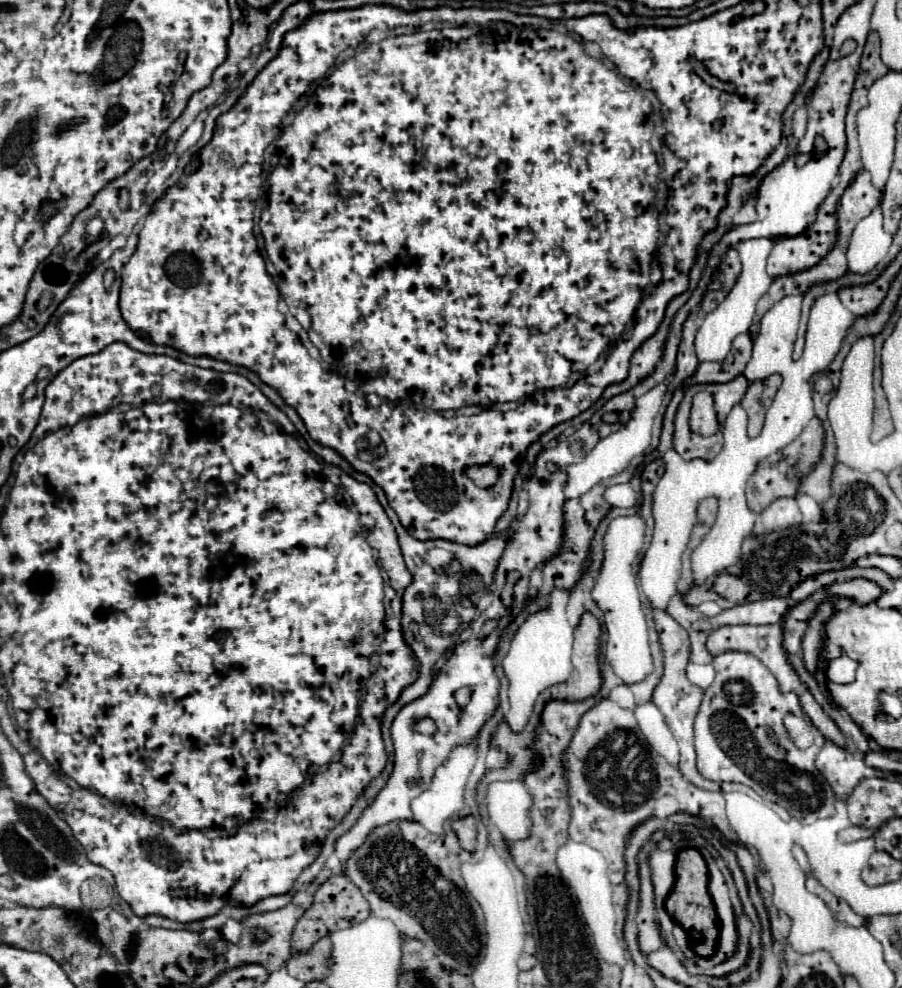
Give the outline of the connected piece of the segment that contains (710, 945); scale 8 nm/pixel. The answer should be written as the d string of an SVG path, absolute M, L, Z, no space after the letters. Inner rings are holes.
M686 848L678 854L676 858L676 882L674 888L670 890L668 898L666 898L666 910L668 914L686 930L696 930L702 934L702 940L692 944L692 950L698 956L710 956L714 952L716 940L718 940L718 918L716 918L716 910L714 910L714 902L708 894L708 868L706 862L702 858L702 854L696 848Z

